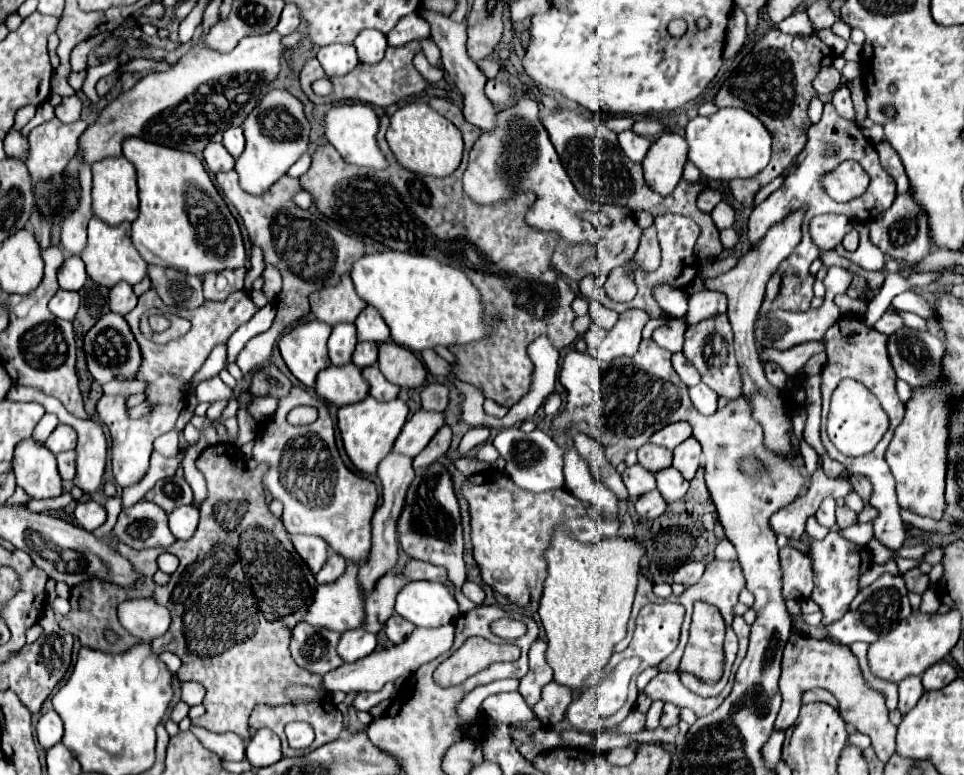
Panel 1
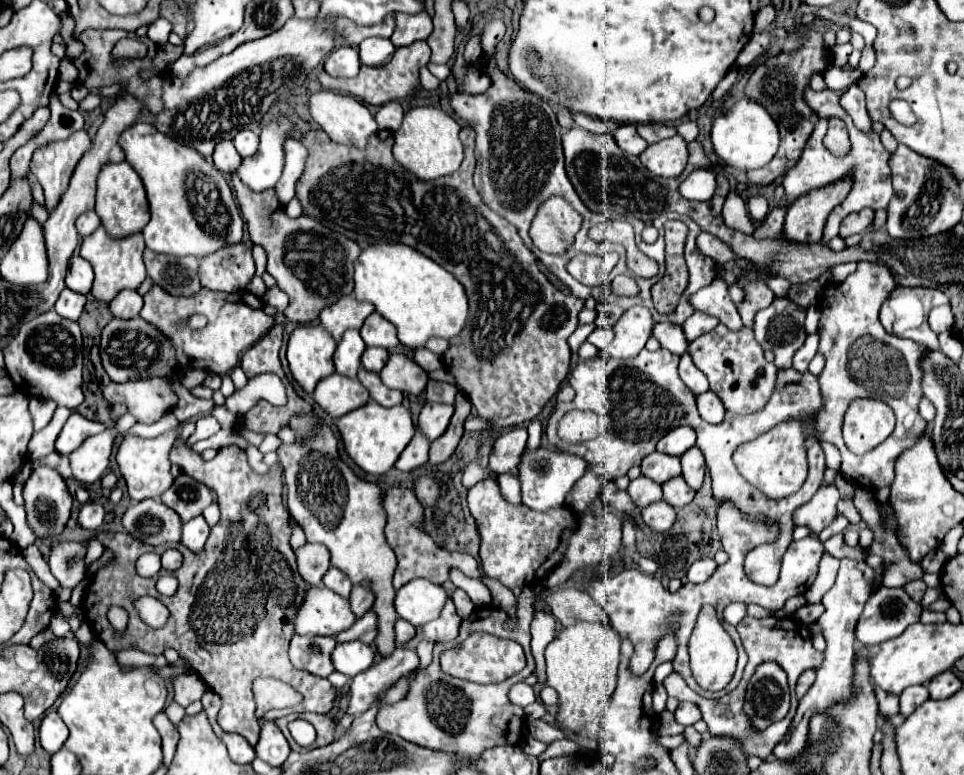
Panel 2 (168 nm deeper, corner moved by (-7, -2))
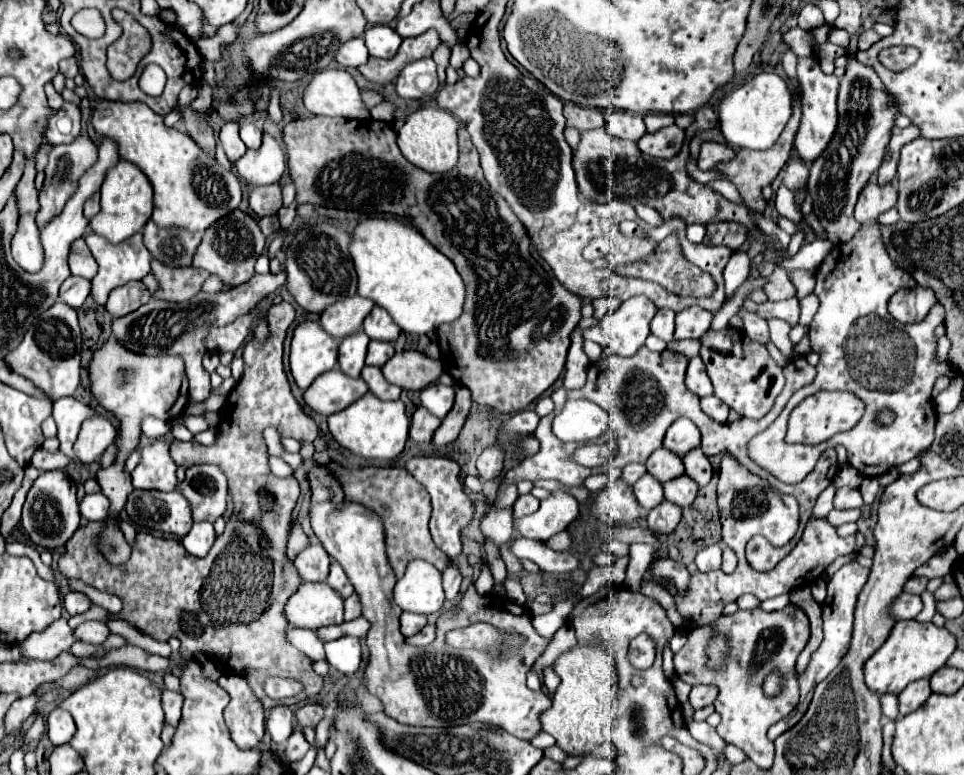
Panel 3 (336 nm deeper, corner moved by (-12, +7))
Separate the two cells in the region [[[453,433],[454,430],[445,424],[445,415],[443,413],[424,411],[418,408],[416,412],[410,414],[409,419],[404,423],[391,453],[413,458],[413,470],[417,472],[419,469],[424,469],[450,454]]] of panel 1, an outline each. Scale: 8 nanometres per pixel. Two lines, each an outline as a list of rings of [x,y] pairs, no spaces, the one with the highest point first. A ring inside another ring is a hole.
[[[418,408],[404,423],[391,453],[402,454],[414,459],[419,452],[427,448],[427,444],[443,425],[445,425],[443,413]]]
[[[446,424],[440,427],[437,434],[427,444],[427,448],[424,448],[424,451],[419,452],[413,459],[413,470],[417,472],[419,469],[424,469],[450,454],[453,433],[454,430]]]

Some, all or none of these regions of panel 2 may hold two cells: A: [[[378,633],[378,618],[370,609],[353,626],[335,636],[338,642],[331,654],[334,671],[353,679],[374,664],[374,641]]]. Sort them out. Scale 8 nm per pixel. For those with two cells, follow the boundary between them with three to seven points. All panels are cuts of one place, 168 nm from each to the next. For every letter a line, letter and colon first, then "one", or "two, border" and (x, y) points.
A: two, border (338, 643), (358, 639), (372, 646)

